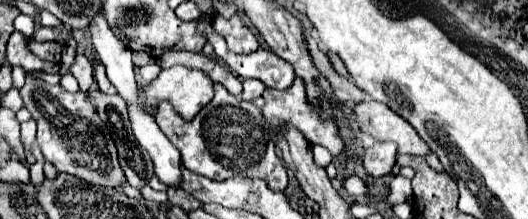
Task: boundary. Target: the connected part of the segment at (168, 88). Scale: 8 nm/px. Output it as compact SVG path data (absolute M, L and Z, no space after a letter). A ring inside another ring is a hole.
M171 66L161 70L159 78L145 86L145 102L159 104L161 100L169 100L185 120L191 120L205 104L211 102L213 86L215 82L203 70Z

